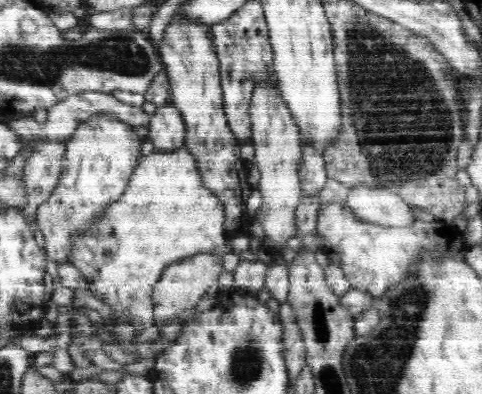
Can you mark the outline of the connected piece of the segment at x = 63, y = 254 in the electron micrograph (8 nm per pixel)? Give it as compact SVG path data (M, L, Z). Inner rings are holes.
M104 111L88 117L65 142L59 183L48 202L37 208L37 224L44 237L45 253L52 262L71 264L69 237L78 229L85 229L110 201L120 196L142 157L141 143L132 126Z

